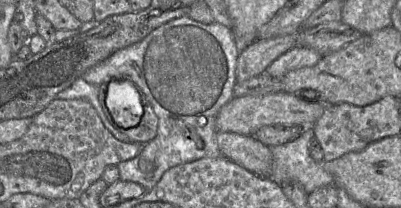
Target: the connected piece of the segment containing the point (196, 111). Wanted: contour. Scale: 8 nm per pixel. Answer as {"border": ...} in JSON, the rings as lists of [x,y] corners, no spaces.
{"border":[[[184,16],[159,26],[142,41],[116,51],[82,74],[83,80],[96,86],[107,85],[113,79],[131,81],[146,96],[158,116],[155,138],[144,144],[137,156],[126,163],[117,164],[120,180],[138,183],[147,192],[174,166],[201,158],[222,157],[216,141],[216,118],[220,109],[234,98],[239,54],[240,49],[232,28],[215,21],[212,24],[203,24]]]}

